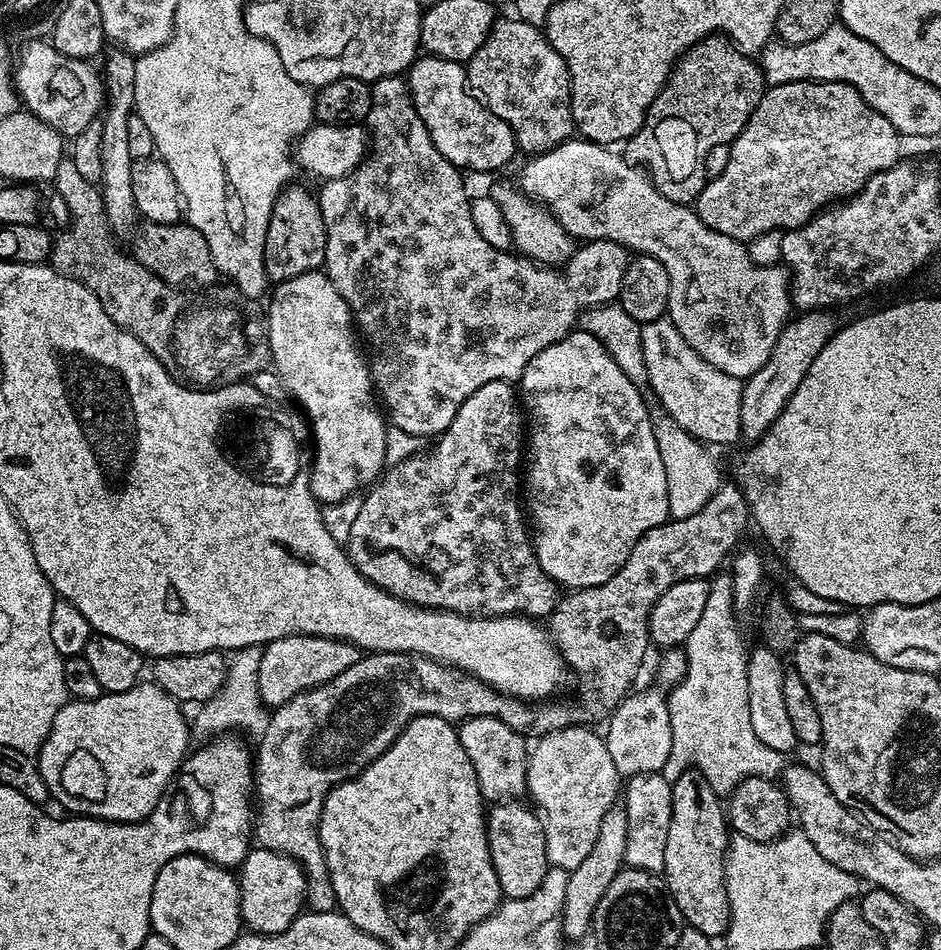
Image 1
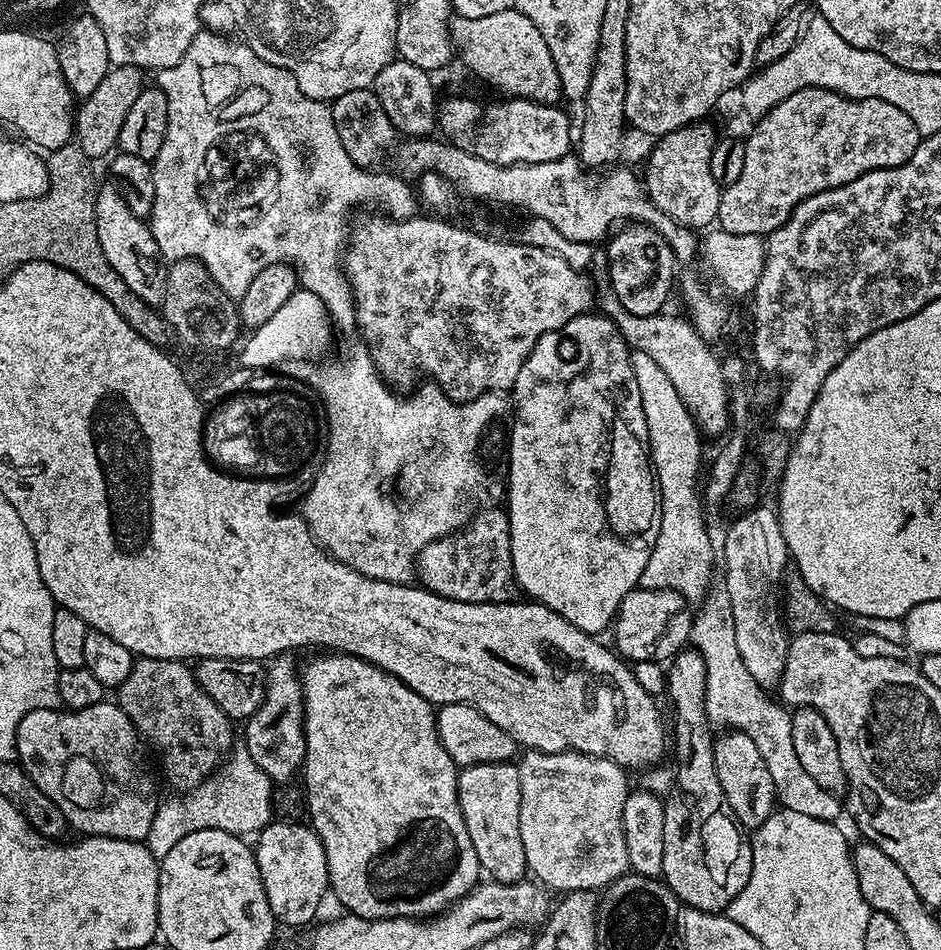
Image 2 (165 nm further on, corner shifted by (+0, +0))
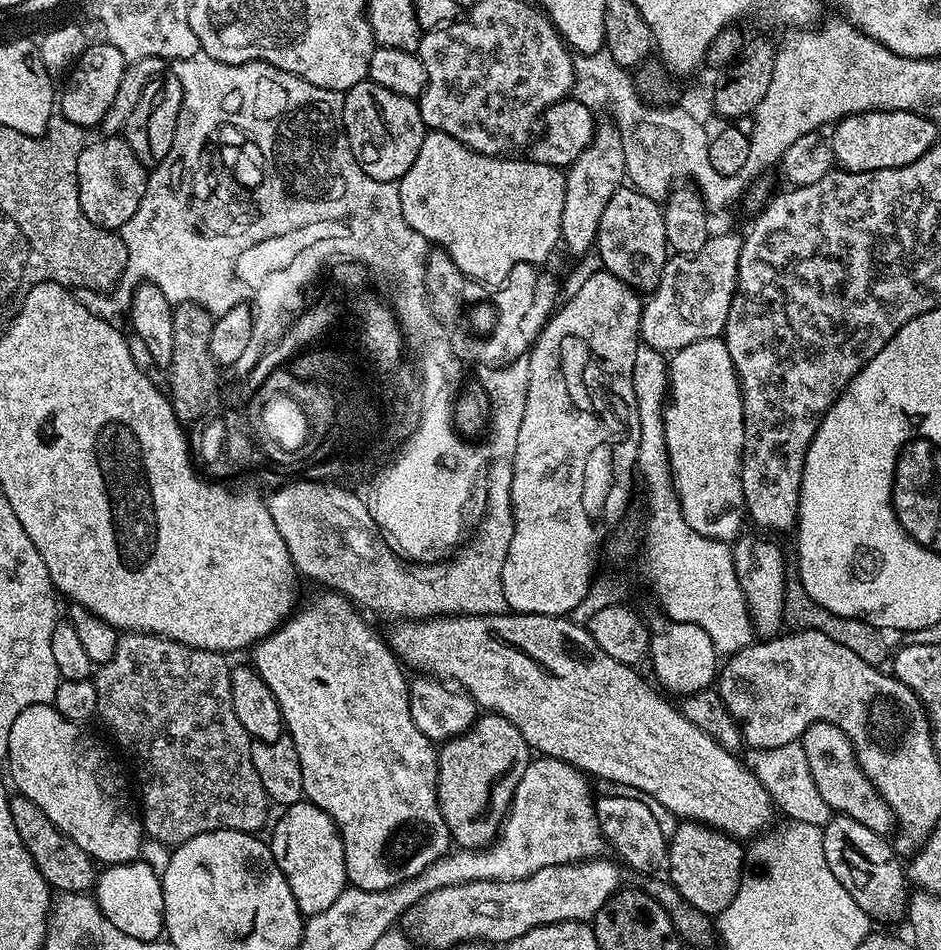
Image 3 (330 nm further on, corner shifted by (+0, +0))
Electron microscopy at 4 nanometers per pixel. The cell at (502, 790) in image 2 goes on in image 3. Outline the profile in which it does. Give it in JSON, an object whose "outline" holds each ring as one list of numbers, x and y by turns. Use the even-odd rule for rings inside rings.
{"outline":[[495,714,477,715,467,732,455,736,452,740,445,740,439,745,436,758,438,766,436,797,448,832,461,849,484,849,497,839,512,806,515,788,522,780,522,774,525,773,529,761,530,749,526,738,518,734,518,730,510,721]]}

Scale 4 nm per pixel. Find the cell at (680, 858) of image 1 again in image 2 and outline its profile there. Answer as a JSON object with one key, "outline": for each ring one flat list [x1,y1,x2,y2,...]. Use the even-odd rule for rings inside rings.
{"outline":[[681,650,667,668,668,700,676,719,670,724,670,740,676,743,676,772,674,768,674,779,664,800,662,879,681,905,723,913,750,878,752,845,732,816,726,794,722,794,722,782,718,782,714,770,714,728,708,722,704,701,706,662,695,650]]}

